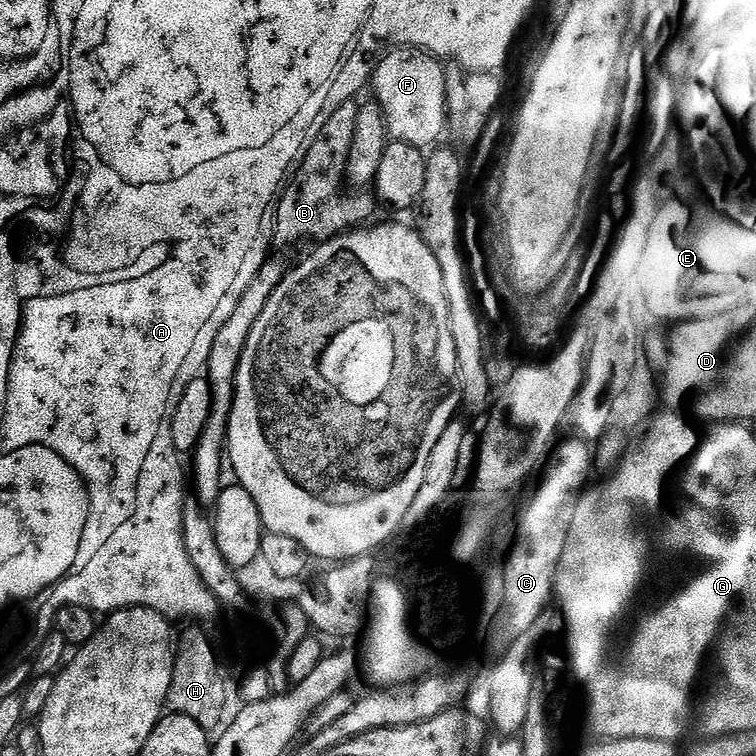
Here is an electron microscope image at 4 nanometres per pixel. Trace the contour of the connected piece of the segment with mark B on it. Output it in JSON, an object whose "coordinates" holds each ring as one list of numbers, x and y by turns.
{"coordinates":[[355,103,342,104,327,116,314,139,303,149,290,179,281,187,274,200,274,211,270,216,274,247,292,248,303,240,323,242,367,225,373,219,371,216,378,209,378,204,371,195,336,196,344,182,344,162,354,132,357,109]]}

